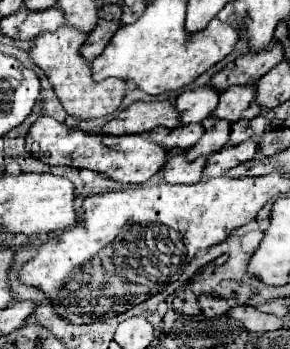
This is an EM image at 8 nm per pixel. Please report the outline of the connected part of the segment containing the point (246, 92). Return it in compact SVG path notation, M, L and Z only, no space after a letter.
M234 85L220 93L220 103L214 109L214 117L226 121L252 119L262 113L262 105L256 101L256 85Z

